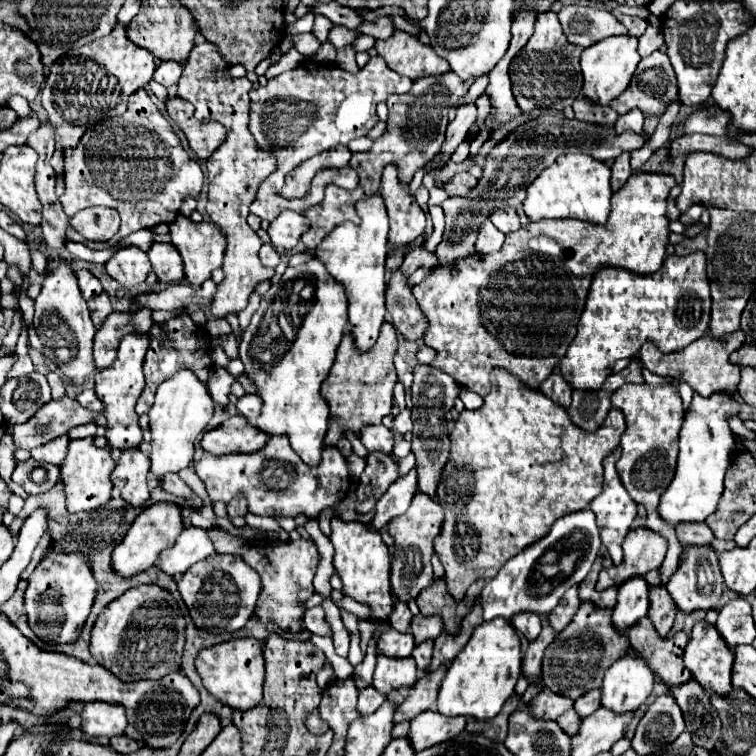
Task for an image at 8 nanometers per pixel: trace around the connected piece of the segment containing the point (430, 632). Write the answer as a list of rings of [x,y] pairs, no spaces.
[[[418,613],[414,619],[412,619],[412,625],[410,625],[410,631],[416,639],[416,643],[422,643],[426,639],[436,639],[440,635],[444,627],[444,621],[440,615],[422,615]]]

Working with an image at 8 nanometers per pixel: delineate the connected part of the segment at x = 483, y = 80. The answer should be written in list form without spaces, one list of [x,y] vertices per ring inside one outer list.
[[[488,73],[486,75],[482,75],[482,77],[478,77],[474,83],[472,83],[472,87],[470,87],[470,91],[468,91],[468,95],[460,101],[460,103],[466,103],[466,101],[476,101],[476,97],[486,89],[486,85],[488,85]]]

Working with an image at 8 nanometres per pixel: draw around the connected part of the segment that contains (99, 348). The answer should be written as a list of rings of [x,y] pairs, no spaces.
[[[138,309],[136,313],[112,311],[106,323],[96,329],[94,337],[94,363],[98,369],[106,369],[116,359],[118,343],[128,333],[146,333],[154,325],[150,309]]]

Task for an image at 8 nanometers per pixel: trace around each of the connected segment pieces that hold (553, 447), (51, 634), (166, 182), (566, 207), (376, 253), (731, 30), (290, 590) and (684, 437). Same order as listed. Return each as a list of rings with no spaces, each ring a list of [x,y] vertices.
[[[492,369],[490,381],[492,391],[484,397],[484,405],[474,411],[464,409],[456,419],[454,431],[450,433],[450,457],[436,491],[446,515],[434,549],[446,571],[448,593],[456,601],[464,597],[476,579],[496,577],[512,555],[544,537],[552,521],[590,505],[602,491],[602,459],[620,445],[626,429],[620,409],[610,409],[604,423],[594,433],[588,433],[568,417],[562,405],[544,397],[538,389],[526,389],[526,385],[506,369]]]
[[[48,547],[46,557],[34,569],[28,579],[28,589],[24,593],[24,607],[28,613],[28,623],[38,639],[44,643],[74,643],[80,635],[84,621],[96,599],[96,579],[92,577],[92,567],[88,557],[80,551],[64,553]]]
[[[138,89],[128,103],[128,111],[110,123],[98,123],[88,129],[78,147],[64,149],[66,191],[60,197],[68,217],[88,205],[110,205],[122,217],[120,231],[106,243],[82,239],[68,227],[68,241],[86,243],[92,249],[112,249],[126,235],[138,229],[150,229],[158,223],[172,223],[186,195],[196,197],[202,189],[202,169],[188,157],[170,123],[152,103],[144,89]]]
[[[568,153],[558,157],[536,177],[536,181],[532,181],[532,185],[528,185],[524,213],[530,221],[574,217],[590,223],[604,223],[610,215],[610,197],[610,167],[592,155]]]
[[[380,191],[364,201],[356,203],[356,213],[362,223],[344,223],[332,229],[328,237],[316,247],[316,257],[326,263],[328,273],[340,281],[348,297],[348,327],[354,335],[358,351],[368,351],[376,339],[380,325],[384,323],[384,291],[386,291],[386,251],[388,251],[388,213],[384,213],[384,199]]]
[[[676,1],[662,15],[662,33],[668,43],[668,57],[676,71],[678,95],[684,105],[702,105],[708,101],[724,61],[726,43],[752,25],[742,5],[708,5],[706,1]]]
[[[212,529],[210,539],[214,541],[214,547],[218,553],[234,553],[240,555],[250,567],[254,567],[260,577],[262,577],[262,593],[260,593],[260,603],[256,609],[256,615],[262,621],[276,621],[280,629],[286,631],[298,631],[300,629],[300,619],[304,615],[302,603],[314,595],[312,579],[320,563],[320,553],[312,541],[272,541],[272,543],[258,543],[254,541],[252,547],[250,543],[240,543],[218,529]]]
[[[694,393],[690,409],[684,413],[684,423],[680,431],[680,455],[676,475],[660,497],[660,517],[670,523],[680,523],[704,521],[710,513],[714,513],[718,499],[724,491],[728,461],[732,459],[736,447],[728,419],[738,417],[738,409],[740,403],[736,393],[714,393],[712,397],[700,397],[700,393]]]

